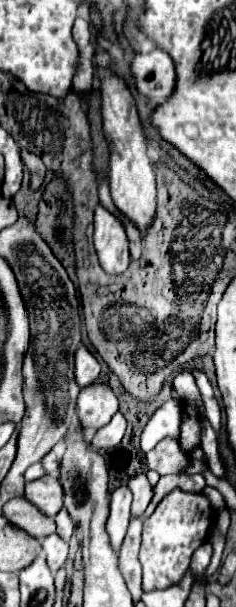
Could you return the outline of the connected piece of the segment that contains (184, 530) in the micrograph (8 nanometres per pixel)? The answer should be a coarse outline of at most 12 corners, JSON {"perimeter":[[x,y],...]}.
{"perimeter":[[172,490],[144,520],[142,590],[178,584],[210,536],[202,494]]}

